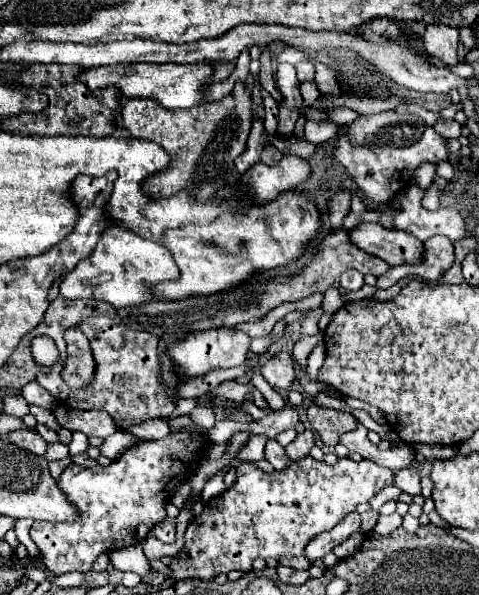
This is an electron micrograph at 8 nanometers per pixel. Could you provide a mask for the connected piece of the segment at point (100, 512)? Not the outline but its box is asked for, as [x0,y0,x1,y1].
[30,431,207,575]

